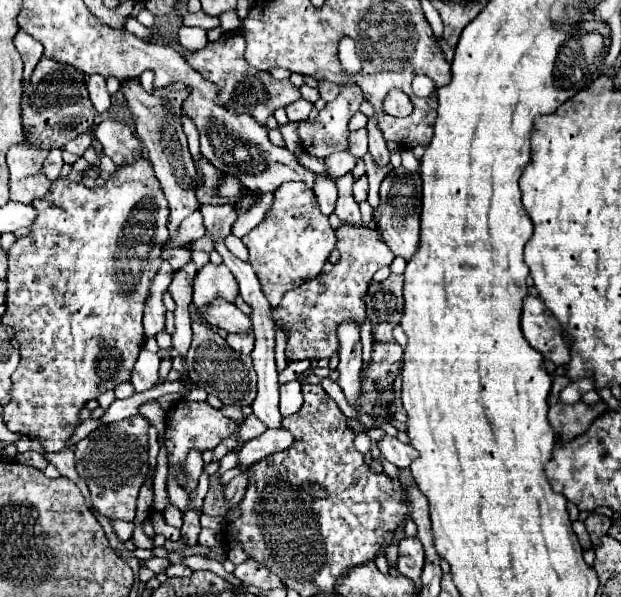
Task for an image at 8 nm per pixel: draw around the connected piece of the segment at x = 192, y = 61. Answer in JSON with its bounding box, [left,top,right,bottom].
[186,34,300,124]

